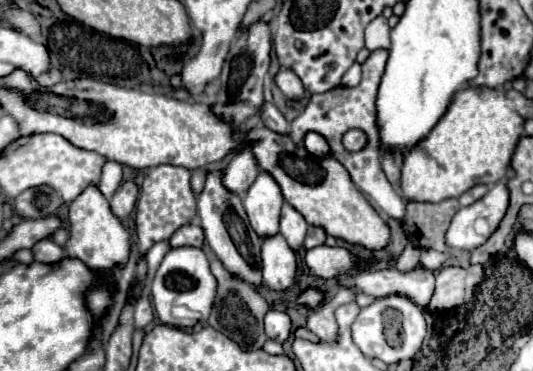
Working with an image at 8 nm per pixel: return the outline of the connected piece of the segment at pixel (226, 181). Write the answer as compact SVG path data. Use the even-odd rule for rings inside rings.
M244 148L242 152L230 156L224 164L224 174L222 174L222 186L232 192L232 194L246 194L248 188L252 186L252 182L258 176L258 166L256 166L256 158L252 158L252 152L248 148Z

